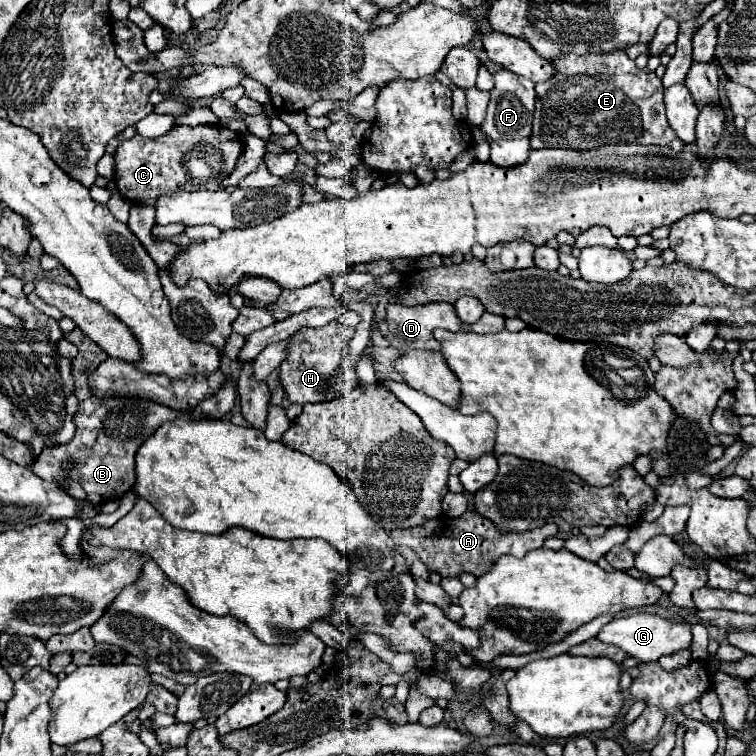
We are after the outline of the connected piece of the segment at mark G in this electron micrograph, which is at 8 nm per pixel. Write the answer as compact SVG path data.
M635 613L631 617L613 619L599 631L597 637L601 641L621 647L625 653L629 653L631 657L645 661L645 663L659 661L659 657L663 657L663 655L673 655L681 649L691 647L691 629L687 623L675 623L671 619L663 619L659 615L649 615L649 613Z

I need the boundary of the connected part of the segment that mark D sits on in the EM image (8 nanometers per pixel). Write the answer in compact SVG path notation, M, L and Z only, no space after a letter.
M393 303L387 307L387 325L389 325L389 335L387 335L387 341L401 349L403 353L405 351L439 351L441 345L435 341L433 337L433 331L437 327L443 327L443 329L449 329L449 331L461 331L463 329L463 323L459 321L457 313L455 313L455 307L451 303L427 303L427 305L415 305L415 307L405 307L401 303Z

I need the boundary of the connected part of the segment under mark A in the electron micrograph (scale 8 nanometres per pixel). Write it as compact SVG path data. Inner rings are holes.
M465 511L461 517L455 519L441 515L417 527L395 529L391 531L391 539L395 541L395 545L405 545L415 549L415 553L427 565L427 569L439 573L441 577L459 577L461 573L473 573L475 577L481 577L491 569L491 565L501 555L523 557L527 551L543 547L543 541L551 535L557 535L557 531L559 531L557 525L545 525L521 535L519 533L501 535L499 529L491 521L481 517L477 511Z

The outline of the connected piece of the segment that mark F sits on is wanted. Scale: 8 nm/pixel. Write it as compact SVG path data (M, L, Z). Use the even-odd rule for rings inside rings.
M505 69L493 73L495 89L491 91L491 101L487 107L487 117L481 123L481 131L497 141L497 139L519 139L531 137L531 121L533 121L533 107L535 107L535 83L519 77L515 73L507 73Z

